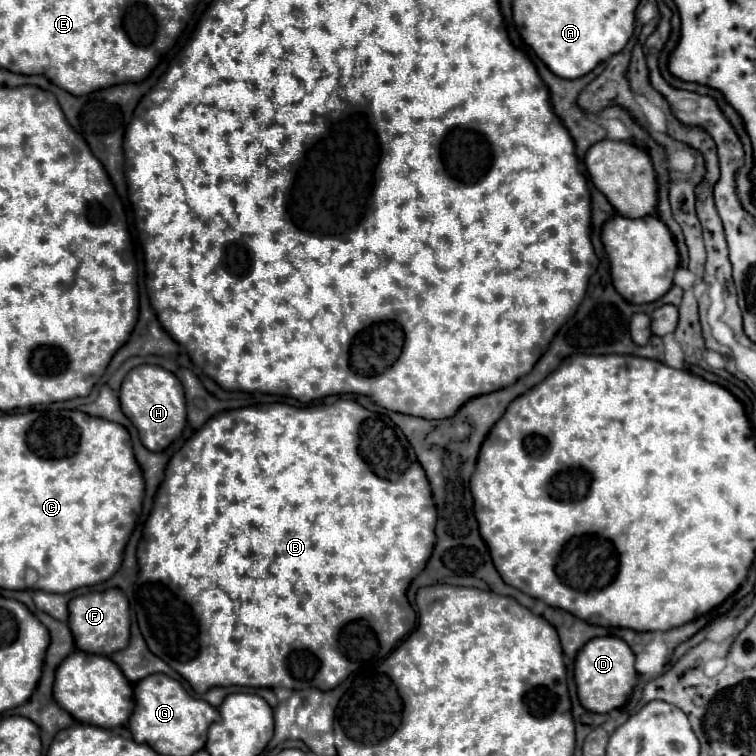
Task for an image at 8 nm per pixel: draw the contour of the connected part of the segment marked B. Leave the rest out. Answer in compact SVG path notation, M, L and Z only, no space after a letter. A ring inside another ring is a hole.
M342 398L342 400L334 402L334 404L320 404L320 406L308 406L308 408L296 408L296 406L290 406L290 404L268 404L266 410L254 408L254 406L250 406L250 408L238 408L238 410L226 410L226 412L220 412L220 414L212 416L172 456L172 460L170 460L170 464L166 468L166 478L164 478L164 482L160 484L160 488L156 492L152 512L150 512L150 516L146 520L146 526L144 526L144 536L142 536L140 544L138 544L140 578L136 580L136 588L134 588L136 590L136 600L138 600L138 610L136 610L136 614L138 614L138 626L140 626L142 634L144 634L144 640L148 644L150 652L156 654L158 658L162 658L168 666L172 666L194 688L194 692L198 692L198 694L204 694L204 692L208 692L208 688L214 688L214 686L234 686L234 684L236 686L252 686L252 688L264 688L264 686L266 688L276 688L276 686L284 686L284 688L290 688L290 690L302 690L302 688L332 690L338 684L342 684L352 672L356 672L364 662L368 662L368 660L378 662L378 660L386 658L392 652L390 650L390 636L392 636L392 648L396 648L396 644L414 628L414 624L416 624L416 612L408 604L406 590L408 590L408 584L412 582L412 578L416 578L424 570L424 566L426 566L426 562L428 562L428 558L432 554L432 548L434 548L434 542L436 542L434 528L436 528L436 504L434 504L434 498L432 498L432 490L430 490L430 482L426 478L426 472L420 466L420 462L416 460L414 448L408 444L408 440L402 434L402 430L388 416L374 414L374 412L366 410L364 406L360 406L352 398ZM366 456L378 456L378 460L376 460L378 462L378 470L372 468L372 462Z

